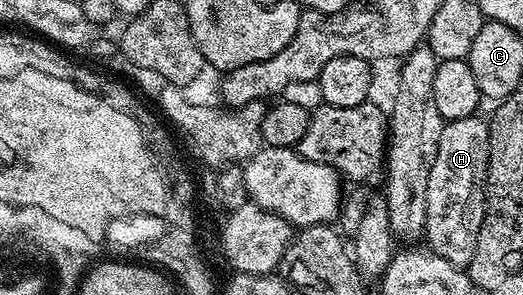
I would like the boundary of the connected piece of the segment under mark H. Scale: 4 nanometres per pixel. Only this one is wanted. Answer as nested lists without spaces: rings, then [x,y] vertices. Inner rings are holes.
[[[474,115],[444,123],[441,142],[437,142],[437,158],[433,158],[433,170],[429,170],[425,244],[430,251],[462,269],[470,265],[473,250],[477,250],[477,234],[485,211],[489,130],[488,121],[479,119]]]

